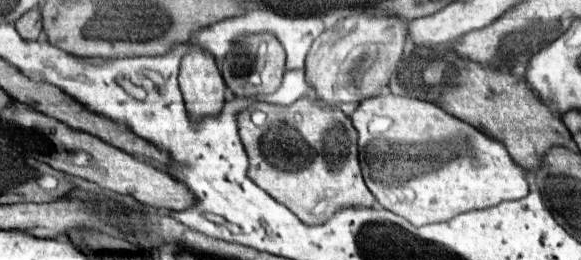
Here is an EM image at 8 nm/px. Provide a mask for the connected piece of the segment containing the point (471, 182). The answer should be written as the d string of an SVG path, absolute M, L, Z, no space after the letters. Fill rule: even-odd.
M391 93L379 95L365 99L355 109L351 121L359 133L359 161L369 191L385 209L405 217L415 227L447 221L449 217L455 217L463 211L485 209L501 201L521 199L529 193L525 171L513 163L507 149L499 141L487 137L481 131L475 131L475 127L451 117L433 103ZM373 143L389 143L393 149L389 147L389 151L373 151ZM399 145L403 149L409 145L409 155L397 155Z

